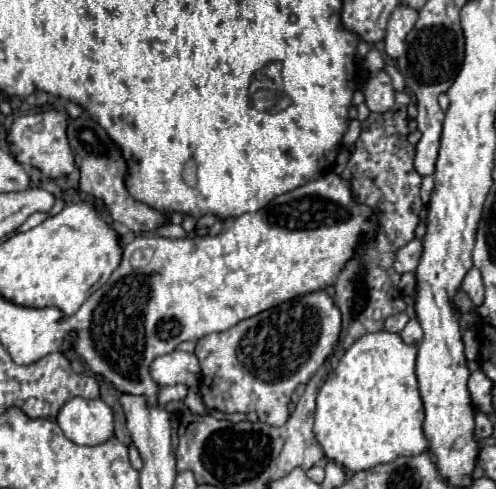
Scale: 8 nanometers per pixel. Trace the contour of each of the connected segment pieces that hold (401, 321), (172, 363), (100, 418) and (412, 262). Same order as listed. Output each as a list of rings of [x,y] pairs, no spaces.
[[[400,312],[400,314],[394,314],[394,316],[386,318],[386,326],[384,326],[384,328],[386,328],[388,332],[396,332],[396,334],[400,334],[402,328],[406,326],[406,322],[408,322],[406,312]]]
[[[174,350],[170,354],[158,356],[150,366],[150,374],[158,386],[184,384],[194,388],[200,380],[200,364],[192,352]]]
[[[70,398],[56,416],[64,436],[82,446],[102,444],[114,436],[112,410],[98,398]]]
[[[412,240],[408,242],[404,248],[398,250],[396,254],[396,260],[394,260],[394,270],[398,274],[404,274],[404,272],[414,272],[418,262],[420,262],[420,256],[422,256],[422,242],[420,240]]]

